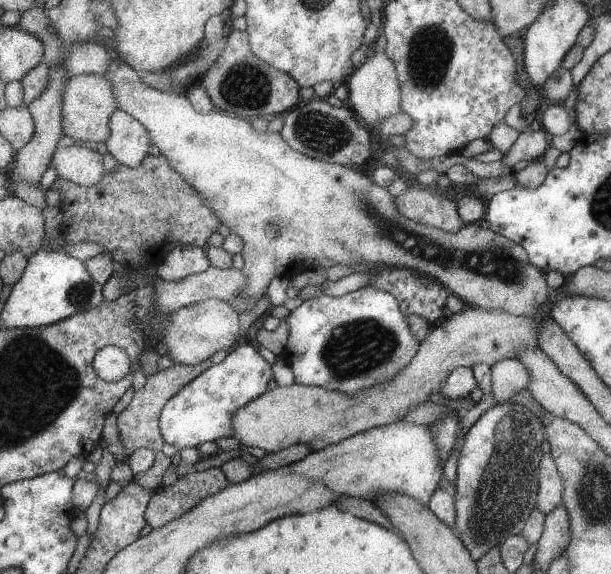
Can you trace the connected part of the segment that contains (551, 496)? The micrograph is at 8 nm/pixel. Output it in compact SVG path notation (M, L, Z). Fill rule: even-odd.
M550 453L544 456L543 468L540 468L539 486L537 510L546 516L561 504L563 494L562 480Z

